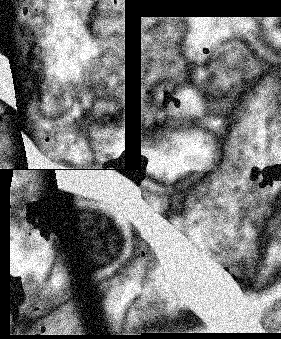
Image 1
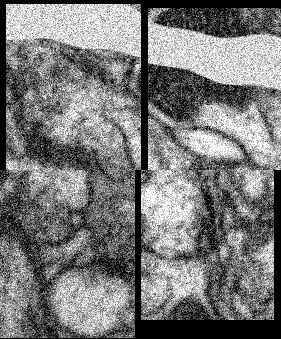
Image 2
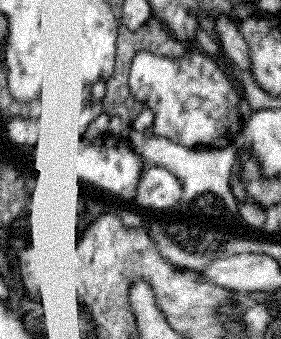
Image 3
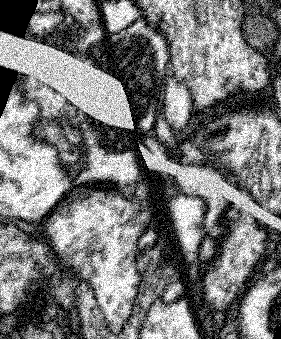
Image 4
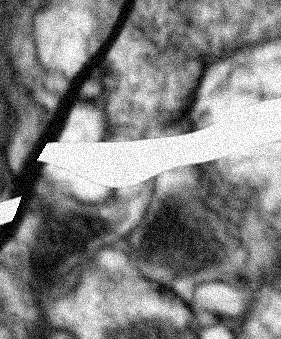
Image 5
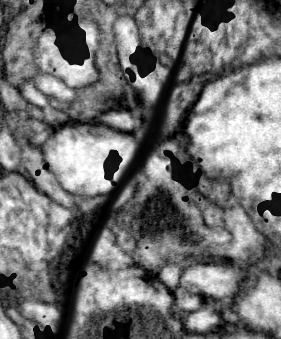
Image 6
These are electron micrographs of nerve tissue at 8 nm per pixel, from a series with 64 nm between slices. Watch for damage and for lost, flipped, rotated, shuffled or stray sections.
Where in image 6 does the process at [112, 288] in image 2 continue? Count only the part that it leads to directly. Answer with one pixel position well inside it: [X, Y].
[89, 160]

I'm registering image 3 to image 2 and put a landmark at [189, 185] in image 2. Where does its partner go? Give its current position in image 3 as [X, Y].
[208, 64]

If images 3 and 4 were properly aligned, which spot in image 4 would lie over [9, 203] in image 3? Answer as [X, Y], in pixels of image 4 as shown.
[262, 142]

